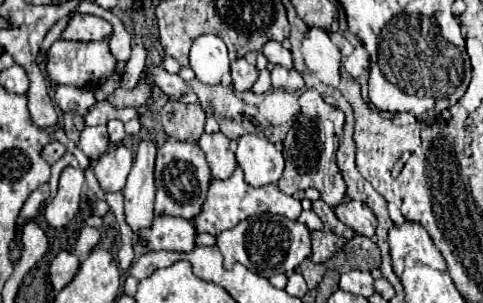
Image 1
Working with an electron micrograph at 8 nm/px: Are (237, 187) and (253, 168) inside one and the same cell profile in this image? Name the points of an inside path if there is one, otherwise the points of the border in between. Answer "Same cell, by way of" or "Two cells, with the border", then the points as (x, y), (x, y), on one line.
Two cells, with the border (237, 166), (242, 168), (244, 181), (252, 187), (258, 188), (264, 185), (277, 184)

